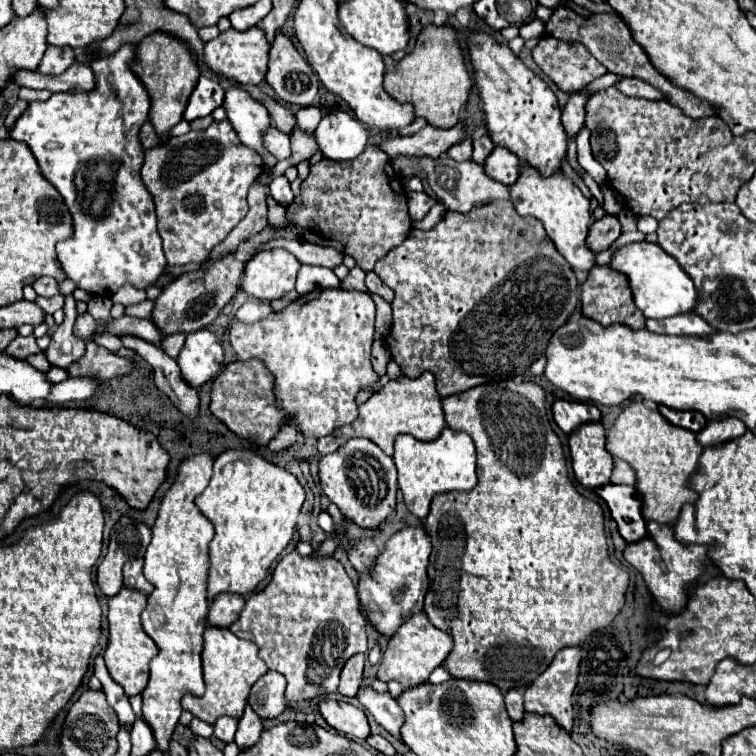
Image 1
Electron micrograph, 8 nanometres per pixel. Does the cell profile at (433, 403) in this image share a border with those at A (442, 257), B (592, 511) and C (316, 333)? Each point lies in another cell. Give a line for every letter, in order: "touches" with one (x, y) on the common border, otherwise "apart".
A: touches (434, 380)
B: touches (443, 411)
C: touches (344, 425)

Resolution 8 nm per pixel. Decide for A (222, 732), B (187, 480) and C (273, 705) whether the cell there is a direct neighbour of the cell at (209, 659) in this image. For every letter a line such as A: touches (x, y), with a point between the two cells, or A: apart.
A: touches (226, 716)
B: touches (201, 671)
C: touches (253, 684)

